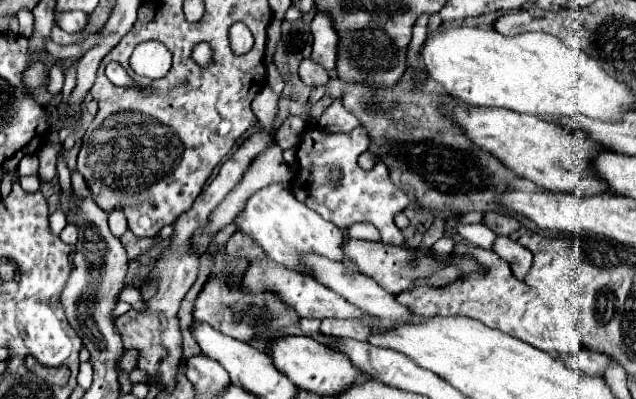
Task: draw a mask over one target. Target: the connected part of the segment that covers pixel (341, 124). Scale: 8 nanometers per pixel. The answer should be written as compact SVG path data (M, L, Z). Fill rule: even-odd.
M334 100L320 116L318 126L322 126L322 130L328 134L336 134L336 132L350 132L352 128L358 128L360 122L356 116L352 116L348 110L344 110L340 100Z

